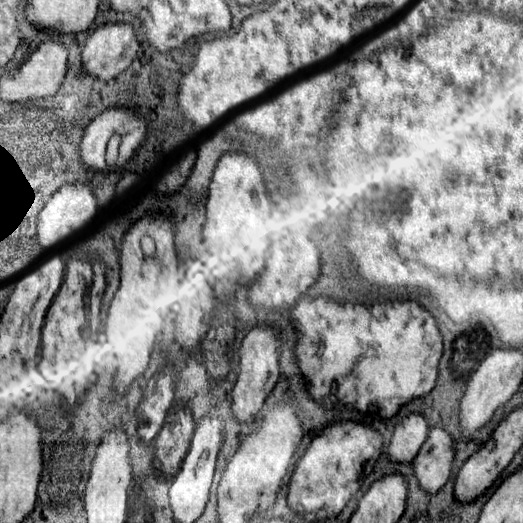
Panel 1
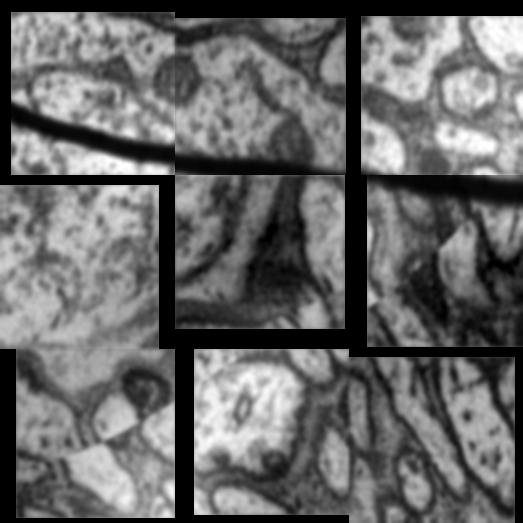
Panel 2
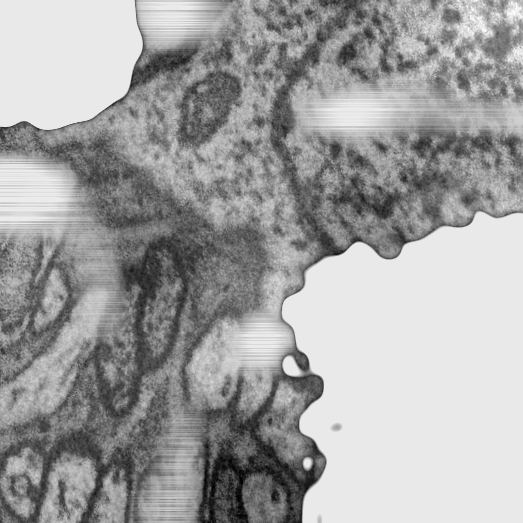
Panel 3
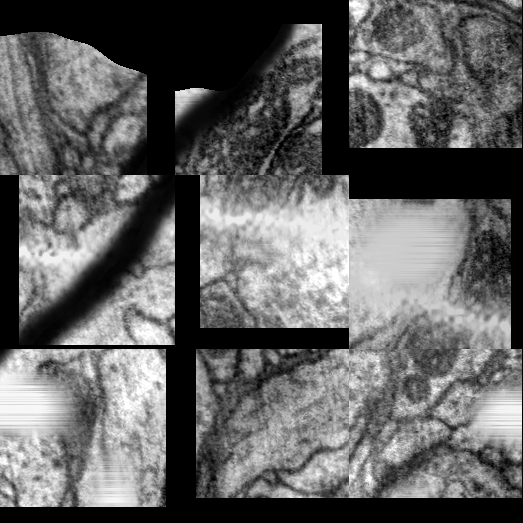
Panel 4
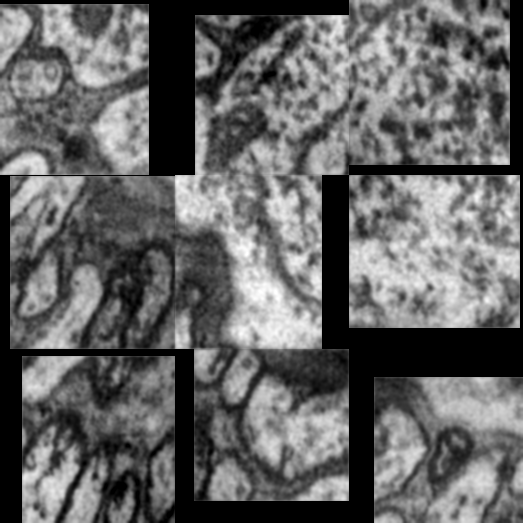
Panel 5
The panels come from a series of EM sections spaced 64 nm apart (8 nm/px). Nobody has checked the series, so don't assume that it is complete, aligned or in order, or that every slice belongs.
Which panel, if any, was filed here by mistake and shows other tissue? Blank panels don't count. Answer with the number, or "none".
4

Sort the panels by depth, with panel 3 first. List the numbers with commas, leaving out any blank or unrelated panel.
3, 5, 2, 1

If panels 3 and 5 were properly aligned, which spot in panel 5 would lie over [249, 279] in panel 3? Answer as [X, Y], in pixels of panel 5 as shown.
[196, 305]

